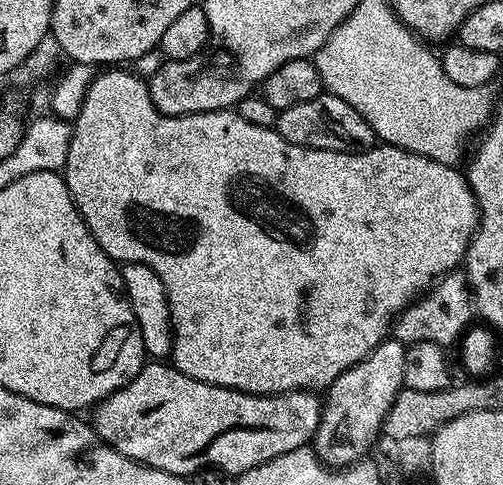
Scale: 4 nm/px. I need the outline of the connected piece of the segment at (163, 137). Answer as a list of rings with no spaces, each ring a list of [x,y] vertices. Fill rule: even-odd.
[[[107,67],[103,73],[83,93],[80,113],[73,120],[71,127],[71,142],[69,143],[69,159],[65,170],[65,180],[69,187],[69,195],[77,207],[77,211],[85,219],[93,239],[97,239],[99,246],[104,249],[116,263],[130,263],[133,265],[148,265],[165,283],[165,291],[169,299],[169,311],[171,312],[171,355],[170,360],[176,369],[185,375],[189,375],[198,381],[204,381],[210,385],[225,385],[232,389],[242,389],[245,393],[262,393],[274,395],[276,393],[289,393],[294,389],[309,389],[312,391],[326,390],[349,367],[353,367],[362,357],[366,357],[388,336],[389,326],[392,324],[393,315],[398,315],[416,300],[424,291],[431,288],[433,282],[449,272],[458,270],[464,264],[467,248],[475,228],[479,225],[479,203],[475,200],[475,190],[467,181],[466,176],[456,166],[437,163],[428,157],[422,157],[416,153],[410,153],[404,149],[398,149],[395,145],[376,144],[375,148],[362,153],[338,153],[337,151],[325,151],[324,149],[306,149],[297,143],[289,143],[274,128],[254,126],[246,122],[239,112],[218,109],[215,113],[190,113],[184,117],[170,117],[161,111],[153,103],[149,95],[149,87],[144,78],[139,77],[127,67]]]

